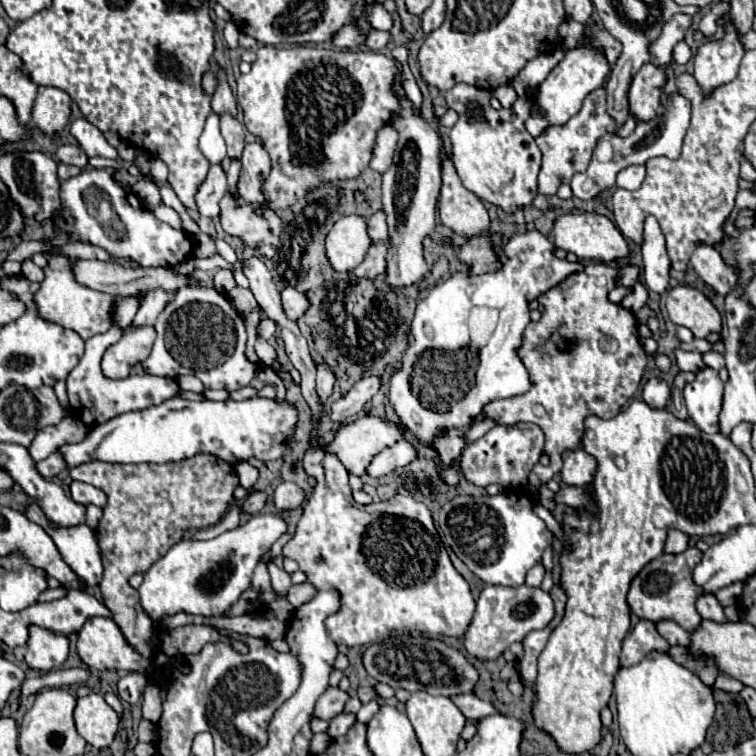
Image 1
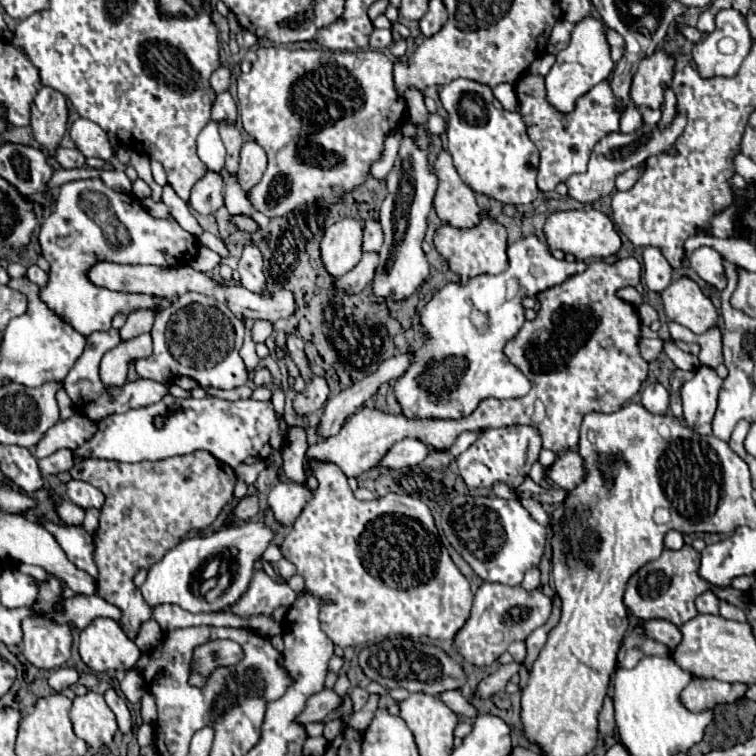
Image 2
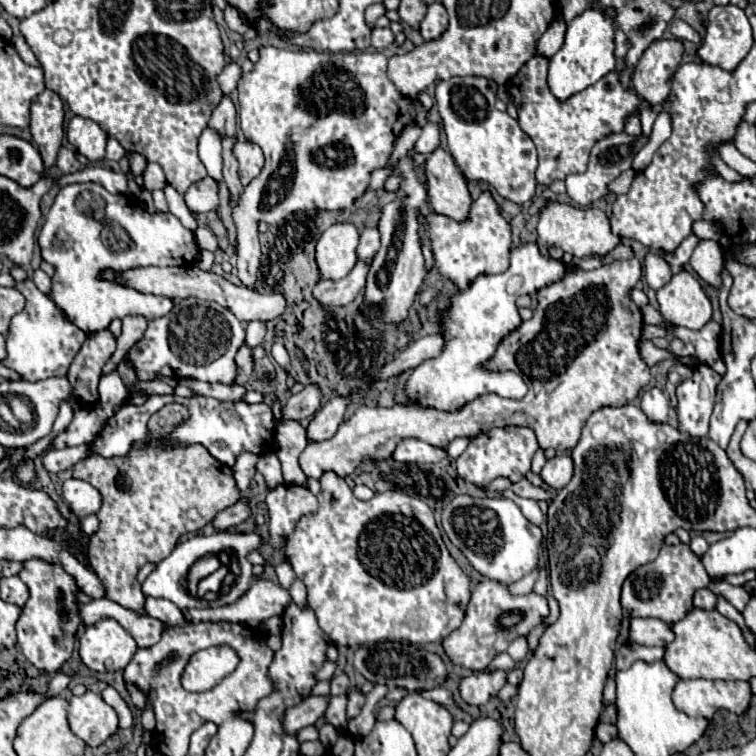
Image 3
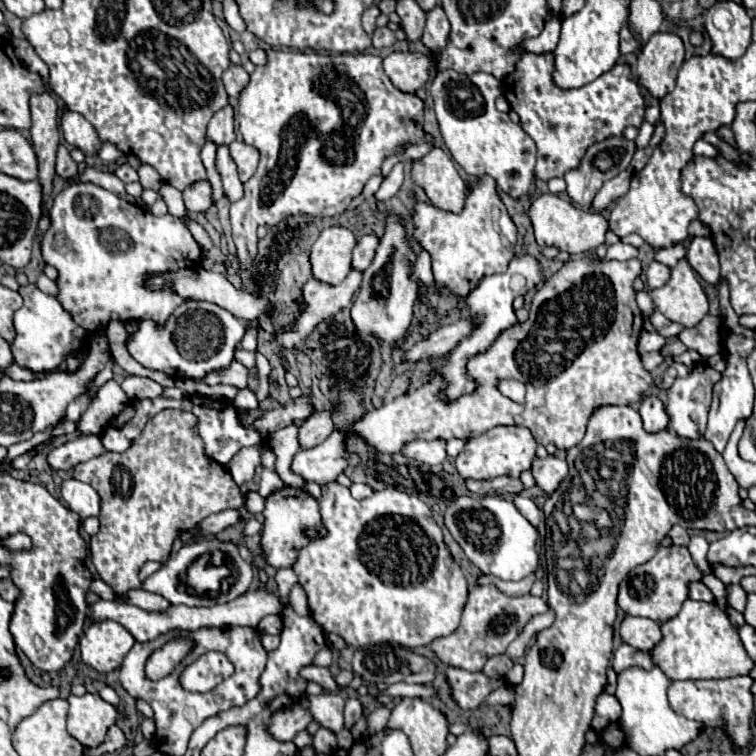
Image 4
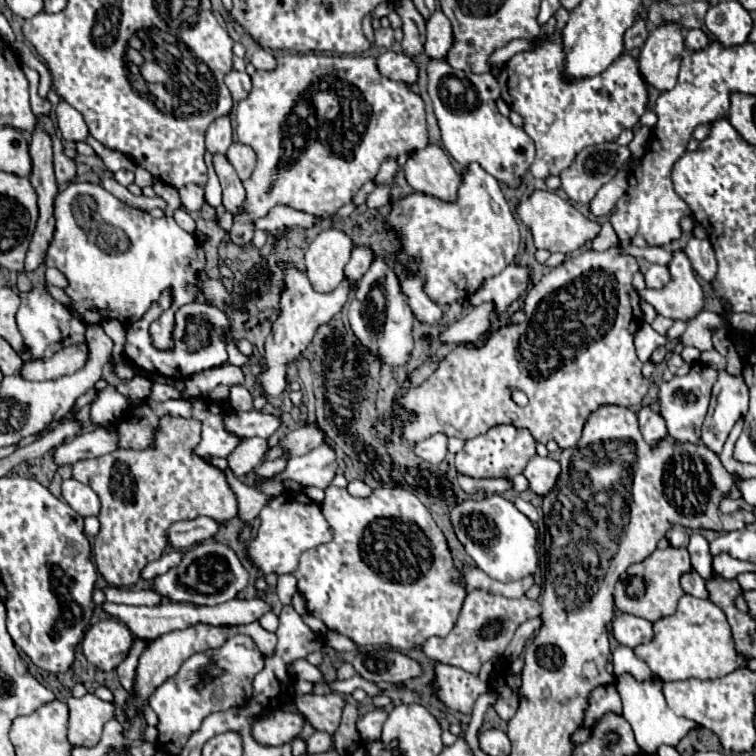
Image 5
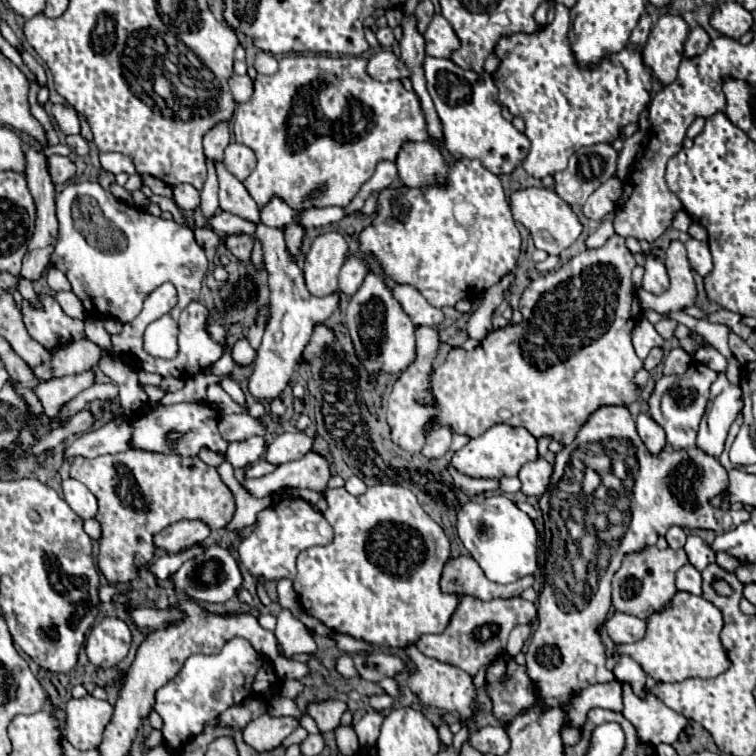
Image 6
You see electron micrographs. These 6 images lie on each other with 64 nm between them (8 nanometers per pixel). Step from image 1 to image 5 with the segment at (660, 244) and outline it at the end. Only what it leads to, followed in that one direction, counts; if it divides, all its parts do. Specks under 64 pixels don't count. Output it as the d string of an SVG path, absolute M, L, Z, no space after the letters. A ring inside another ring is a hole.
M652 264L648 268L648 272L644 274L644 278L646 278L648 288L662 288L662 286L666 286L666 282L670 282L670 270L668 270L668 266Z

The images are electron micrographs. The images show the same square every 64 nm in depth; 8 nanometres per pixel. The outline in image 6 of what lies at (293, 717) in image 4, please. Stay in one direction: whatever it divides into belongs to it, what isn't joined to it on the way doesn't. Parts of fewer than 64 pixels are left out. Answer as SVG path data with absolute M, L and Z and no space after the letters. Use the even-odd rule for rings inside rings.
M264 712L260 718L252 720L244 728L244 740L256 750L272 750L282 744L286 736L290 736L300 722L292 716L272 716Z

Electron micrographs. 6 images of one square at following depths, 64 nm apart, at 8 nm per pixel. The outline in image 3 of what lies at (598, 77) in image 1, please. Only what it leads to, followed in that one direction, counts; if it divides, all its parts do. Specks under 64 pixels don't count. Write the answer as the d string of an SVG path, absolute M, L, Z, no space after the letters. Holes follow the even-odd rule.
M588 8L582 12L574 22L568 22L566 30L566 42L564 46L550 58L548 66L548 86L550 92L560 100L566 102L572 94L586 90L588 86L596 84L600 78L610 74L616 68L616 58L614 58L614 24L612 24L612 14L606 16L598 8Z

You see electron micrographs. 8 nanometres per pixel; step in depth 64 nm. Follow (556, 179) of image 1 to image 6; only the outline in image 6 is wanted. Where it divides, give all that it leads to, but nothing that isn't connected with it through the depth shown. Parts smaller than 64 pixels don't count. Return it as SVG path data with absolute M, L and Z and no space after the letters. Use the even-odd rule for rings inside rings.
M556 4L556 18L534 34L512 34L496 46L500 66L494 82L500 90L498 100L526 122L526 136L532 142L524 170L534 178L544 178L566 170L568 158L582 146L614 142L620 130L638 122L650 102L652 74L634 48L604 58L598 70L582 70L574 64L568 42L570 12Z

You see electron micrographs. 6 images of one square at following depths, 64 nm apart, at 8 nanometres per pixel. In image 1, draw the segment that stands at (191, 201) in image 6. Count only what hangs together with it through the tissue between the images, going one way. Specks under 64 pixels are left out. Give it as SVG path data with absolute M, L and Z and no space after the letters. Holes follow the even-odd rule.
M220 164L210 166L208 178L206 182L200 186L198 194L196 194L196 202L198 202L198 212L202 216L208 218L216 218L220 214L218 202L220 198L228 192L228 182L226 182L226 172Z

